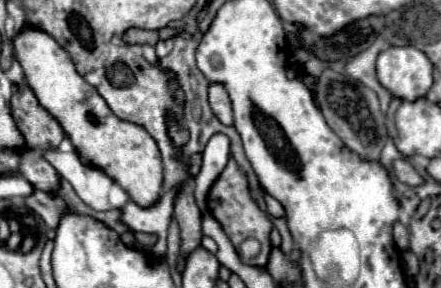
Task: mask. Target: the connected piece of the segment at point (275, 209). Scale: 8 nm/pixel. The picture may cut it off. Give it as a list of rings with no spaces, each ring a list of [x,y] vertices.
[[[261,187],[259,191],[263,191],[263,199],[265,199],[265,203],[267,203],[267,211],[269,211],[273,217],[283,217],[283,215],[285,215],[283,205],[281,205],[277,199],[273,199],[273,197],[263,189],[263,187]]]

